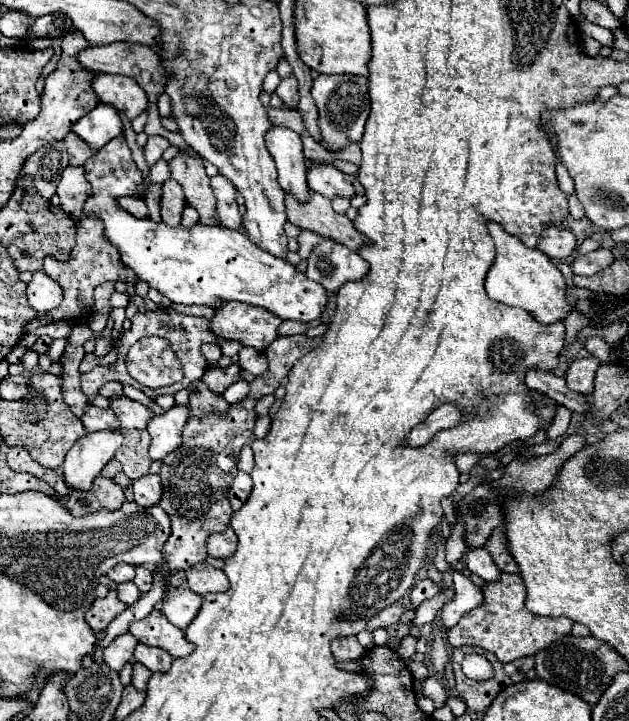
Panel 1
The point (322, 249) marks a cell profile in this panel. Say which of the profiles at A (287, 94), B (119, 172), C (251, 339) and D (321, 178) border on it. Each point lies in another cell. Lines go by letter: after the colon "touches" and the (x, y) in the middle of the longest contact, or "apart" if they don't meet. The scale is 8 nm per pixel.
A: apart
B: touches (315, 282)
C: apart
D: apart

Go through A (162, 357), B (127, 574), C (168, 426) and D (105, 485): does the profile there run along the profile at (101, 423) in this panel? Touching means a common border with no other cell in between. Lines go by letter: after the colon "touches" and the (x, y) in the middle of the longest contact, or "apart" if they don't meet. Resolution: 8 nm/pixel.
A: apart
B: apart
C: apart
D: apart

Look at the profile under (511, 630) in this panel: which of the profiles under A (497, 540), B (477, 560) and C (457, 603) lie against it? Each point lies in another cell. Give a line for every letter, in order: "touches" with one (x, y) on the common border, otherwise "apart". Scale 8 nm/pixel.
A: touches (509, 572)
B: touches (495, 579)
C: touches (469, 611)

